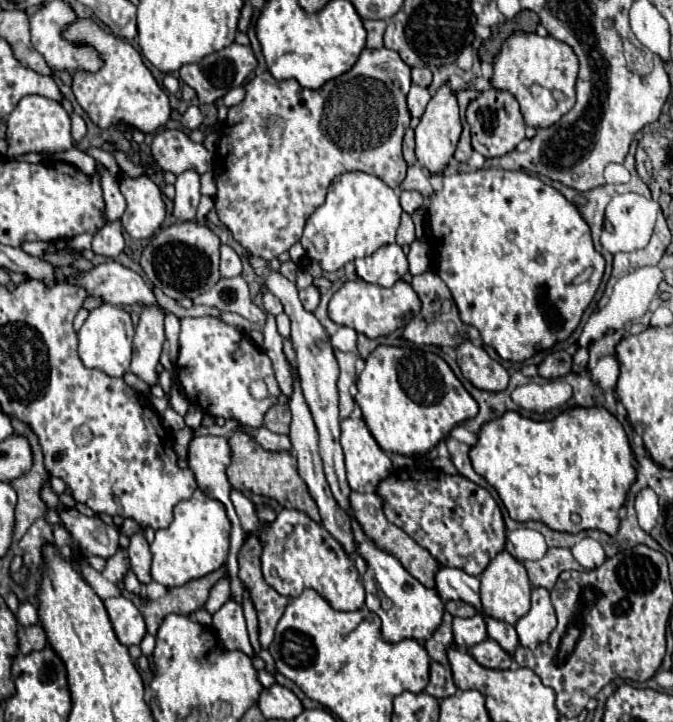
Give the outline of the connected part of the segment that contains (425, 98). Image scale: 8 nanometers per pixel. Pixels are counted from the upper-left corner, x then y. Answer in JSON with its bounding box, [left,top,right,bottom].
[408,85,430,119]

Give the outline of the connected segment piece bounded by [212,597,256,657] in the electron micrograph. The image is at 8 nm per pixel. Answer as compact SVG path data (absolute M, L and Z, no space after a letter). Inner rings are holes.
M230 597L222 605L222 609L216 611L216 615L212 615L212 619L214 619L214 631L218 633L222 649L226 649L226 651L238 649L238 651L244 651L250 657L256 655L250 641L248 641L242 605L236 603L234 597Z

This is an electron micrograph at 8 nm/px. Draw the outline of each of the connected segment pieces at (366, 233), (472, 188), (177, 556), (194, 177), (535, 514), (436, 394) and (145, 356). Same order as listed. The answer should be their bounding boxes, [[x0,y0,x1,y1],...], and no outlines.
[[300,173,402,271],[428,169,604,361],[150,489,230,589],[174,169,200,221],[470,407,636,535],[356,347,478,459],[130,305,164,387]]

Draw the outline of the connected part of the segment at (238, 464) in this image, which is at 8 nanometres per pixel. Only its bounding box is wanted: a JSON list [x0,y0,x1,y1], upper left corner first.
[226,433,320,521]

